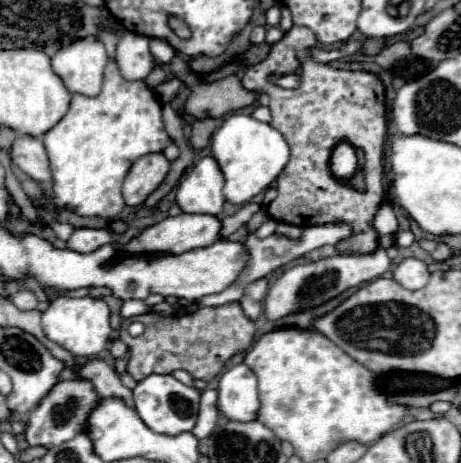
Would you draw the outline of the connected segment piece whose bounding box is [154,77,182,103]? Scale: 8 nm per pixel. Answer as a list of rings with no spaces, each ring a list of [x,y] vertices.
[[[174,77],[169,82],[167,81],[158,85],[154,91],[163,103],[169,103],[174,99],[181,85],[182,82]]]

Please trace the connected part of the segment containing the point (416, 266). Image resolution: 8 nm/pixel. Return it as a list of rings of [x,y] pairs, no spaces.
[[[403,259],[393,269],[393,279],[405,289],[421,289],[429,281],[429,269],[419,259]]]

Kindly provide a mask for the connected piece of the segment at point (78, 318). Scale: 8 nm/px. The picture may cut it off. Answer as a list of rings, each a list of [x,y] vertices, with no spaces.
[[[61,295],[55,301],[51,301],[47,311],[43,311],[41,329],[47,339],[65,347],[75,357],[93,357],[109,341],[109,335],[111,335],[109,315],[111,315],[111,311],[103,299],[93,299],[93,297],[75,299],[75,297]]]

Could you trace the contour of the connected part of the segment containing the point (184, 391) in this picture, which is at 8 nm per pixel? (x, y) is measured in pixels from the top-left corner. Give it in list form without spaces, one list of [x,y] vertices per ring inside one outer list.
[[[149,375],[147,379],[139,381],[133,389],[135,395],[135,409],[143,423],[153,429],[155,433],[163,435],[179,435],[183,431],[191,431],[197,421],[199,409],[199,391],[195,387],[187,387],[171,375]]]

